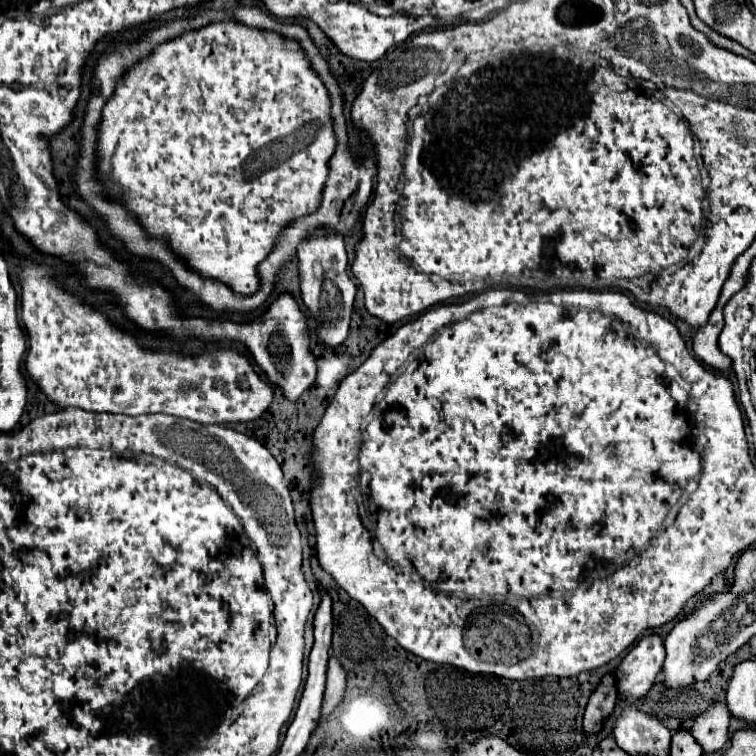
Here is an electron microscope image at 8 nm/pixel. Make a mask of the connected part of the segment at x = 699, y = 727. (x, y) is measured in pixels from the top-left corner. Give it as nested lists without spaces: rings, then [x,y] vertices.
[[[718,701],[710,705],[710,709],[696,719],[692,727],[692,737],[706,755],[712,755],[726,747],[728,725],[730,725],[730,713],[726,709],[726,703]]]

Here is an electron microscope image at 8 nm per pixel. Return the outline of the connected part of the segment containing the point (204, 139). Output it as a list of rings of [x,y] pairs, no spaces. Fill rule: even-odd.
[[[224,19],[196,31],[184,31],[168,43],[154,47],[148,57],[130,65],[124,71],[122,79],[116,83],[112,97],[102,107],[102,119],[98,123],[96,179],[108,189],[108,195],[112,199],[120,199],[128,207],[128,211],[152,239],[164,241],[188,269],[198,273],[202,279],[216,279],[224,283],[238,295],[254,295],[260,289],[258,263],[262,263],[274,251],[280,239],[280,231],[294,219],[318,211],[322,203],[322,191],[330,171],[328,161],[336,151],[330,105],[332,101],[326,85],[314,71],[310,59],[296,39],[288,39],[280,33],[262,31],[248,25],[244,27],[236,19]]]

